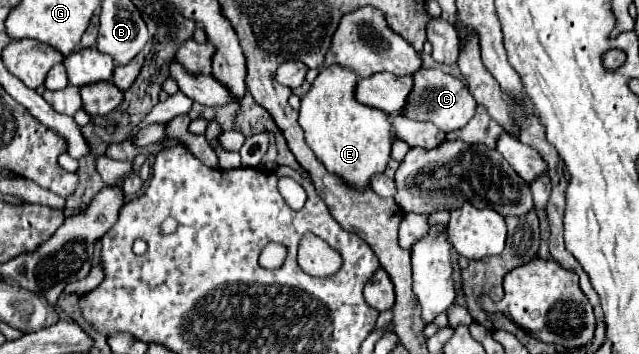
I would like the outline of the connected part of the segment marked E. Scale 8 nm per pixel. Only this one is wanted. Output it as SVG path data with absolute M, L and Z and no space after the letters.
M329 66L319 72L309 92L301 98L299 124L309 148L321 164L347 186L355 190L371 188L371 178L383 174L391 158L391 130L387 114L355 100L357 76L341 66Z

